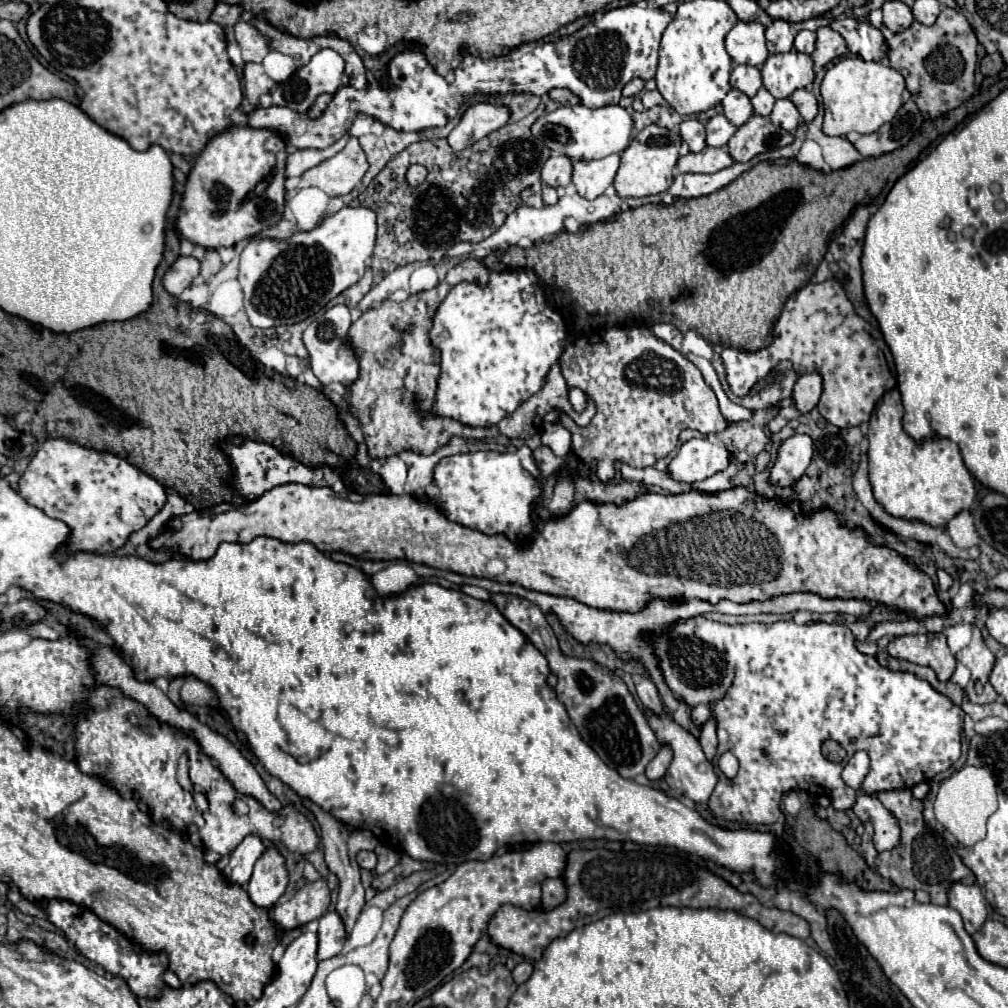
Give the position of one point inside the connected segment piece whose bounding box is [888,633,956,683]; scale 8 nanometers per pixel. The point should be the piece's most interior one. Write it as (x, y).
(930, 649)

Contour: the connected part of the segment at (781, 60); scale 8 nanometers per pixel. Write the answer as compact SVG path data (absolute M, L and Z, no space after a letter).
M784 53L770 55L768 61L760 67L764 87L776 97L790 97L798 89L814 83L814 61L808 53Z

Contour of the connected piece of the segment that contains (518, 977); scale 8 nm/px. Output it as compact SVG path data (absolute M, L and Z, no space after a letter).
M528 961L518 963L518 965L514 967L514 971L512 971L514 981L516 981L516 983L524 983L524 981L528 981L528 977L532 975L532 971L534 971L534 965L532 965L532 963L528 963Z

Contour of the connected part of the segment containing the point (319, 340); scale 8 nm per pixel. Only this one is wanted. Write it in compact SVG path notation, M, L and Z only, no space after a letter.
M334 305L320 319L312 321L308 325L308 329L304 331L304 345L310 353L310 365L312 365L312 371L322 385L338 381L338 383L350 387L360 375L358 355L356 355L356 349L352 347L352 343L348 339L350 323L352 323L350 309L346 305Z

